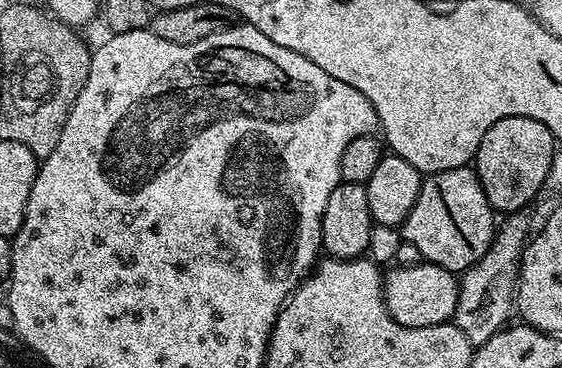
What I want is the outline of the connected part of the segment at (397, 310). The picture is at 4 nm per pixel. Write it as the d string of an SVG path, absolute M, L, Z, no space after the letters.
M421 260L420 265L400 265L383 274L384 302L390 315L402 327L434 327L451 322L456 316L460 298L457 274Z

